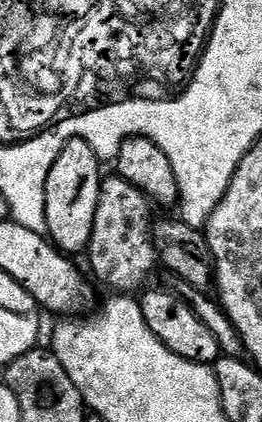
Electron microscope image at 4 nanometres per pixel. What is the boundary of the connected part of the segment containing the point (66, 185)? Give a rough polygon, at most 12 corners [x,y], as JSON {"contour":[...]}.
{"contour":[[79,137],[48,171],[46,233],[67,255],[90,248],[103,166]]}

